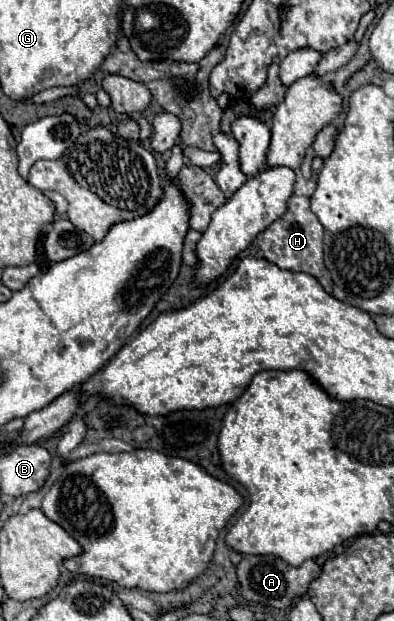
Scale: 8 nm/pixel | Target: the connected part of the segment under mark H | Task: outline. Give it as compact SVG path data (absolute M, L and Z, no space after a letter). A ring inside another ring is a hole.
M295 195L287 203L287 213L283 217L279 217L277 221L273 221L263 233L257 235L257 245L263 251L267 261L271 261L277 267L287 269L287 271L309 273L323 285L323 289L327 293L331 293L333 281L323 263L323 251L321 251L323 243L321 241L323 241L323 227L319 223L319 219L313 215L313 211L309 209L309 199L295 197Z

